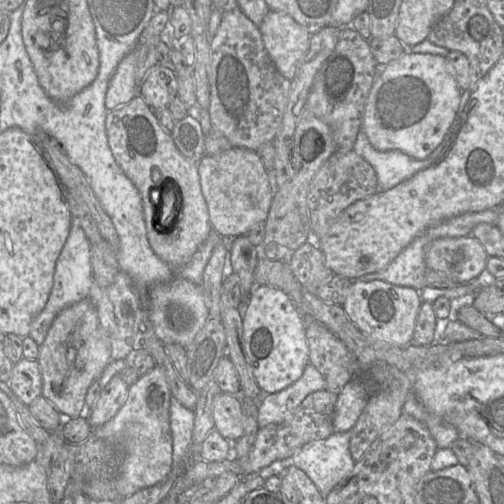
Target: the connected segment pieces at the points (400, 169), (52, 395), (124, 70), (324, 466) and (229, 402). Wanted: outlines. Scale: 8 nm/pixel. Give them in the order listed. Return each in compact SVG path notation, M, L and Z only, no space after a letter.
M363 128L359 129L352 150L375 170L378 181L377 193L393 188L433 164L430 158L417 160L399 150L376 150L370 144Z
M86 297L59 312L39 346L38 363L42 373L42 395L65 419L78 416L87 418L87 390L110 360L112 359L109 336L100 324L94 304Z
M137 46L128 53L118 64L117 69L109 81L105 97L105 106L108 111L127 104L138 94L138 86L135 80L137 68Z
M350 432L333 433L326 439L305 444L291 456L293 465L301 469L325 497L354 469L356 463L349 445Z
M219 392L213 398L214 428L233 443L243 434L243 404L240 395Z

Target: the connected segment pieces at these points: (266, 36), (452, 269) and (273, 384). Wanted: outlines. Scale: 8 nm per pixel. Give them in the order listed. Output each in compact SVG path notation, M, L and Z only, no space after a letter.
M271 10L265 16L259 30L276 69L291 81L298 64L309 49L312 34L291 16Z
M472 234L438 238L425 247L426 266L448 275L457 284L476 279L486 269L487 253Z
M254 280L253 290L246 302L241 302L238 309L241 313L243 325L246 358L262 394L279 392L296 382L309 363L309 348L305 332L305 317L292 299L281 289L266 285L255 285Z

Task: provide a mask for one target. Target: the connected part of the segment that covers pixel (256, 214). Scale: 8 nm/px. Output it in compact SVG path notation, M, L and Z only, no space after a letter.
M231 148L216 155L204 155L198 162L198 173L211 226L222 237L246 235L253 225L265 222L274 194L257 151Z

